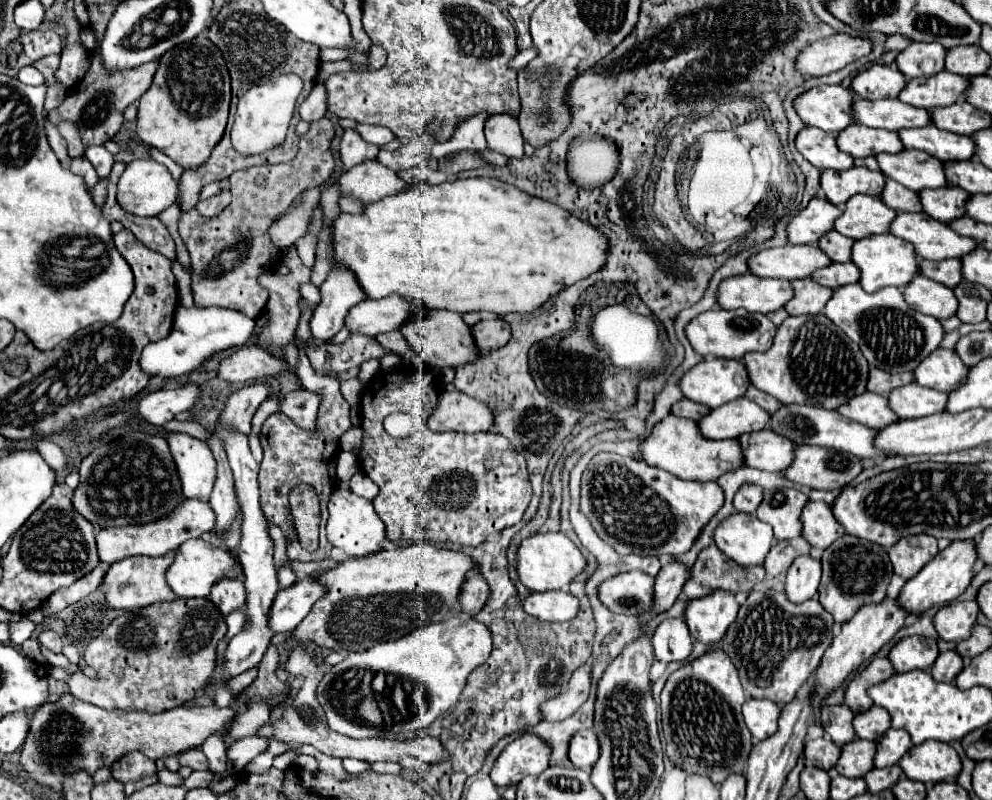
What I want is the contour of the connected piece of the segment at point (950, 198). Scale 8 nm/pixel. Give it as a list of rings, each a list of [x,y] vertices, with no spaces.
[[[953,185],[945,189],[927,189],[921,195],[921,203],[927,215],[941,223],[951,223],[953,219],[959,219],[965,215],[965,203],[969,201],[969,193],[963,189],[957,189]]]

